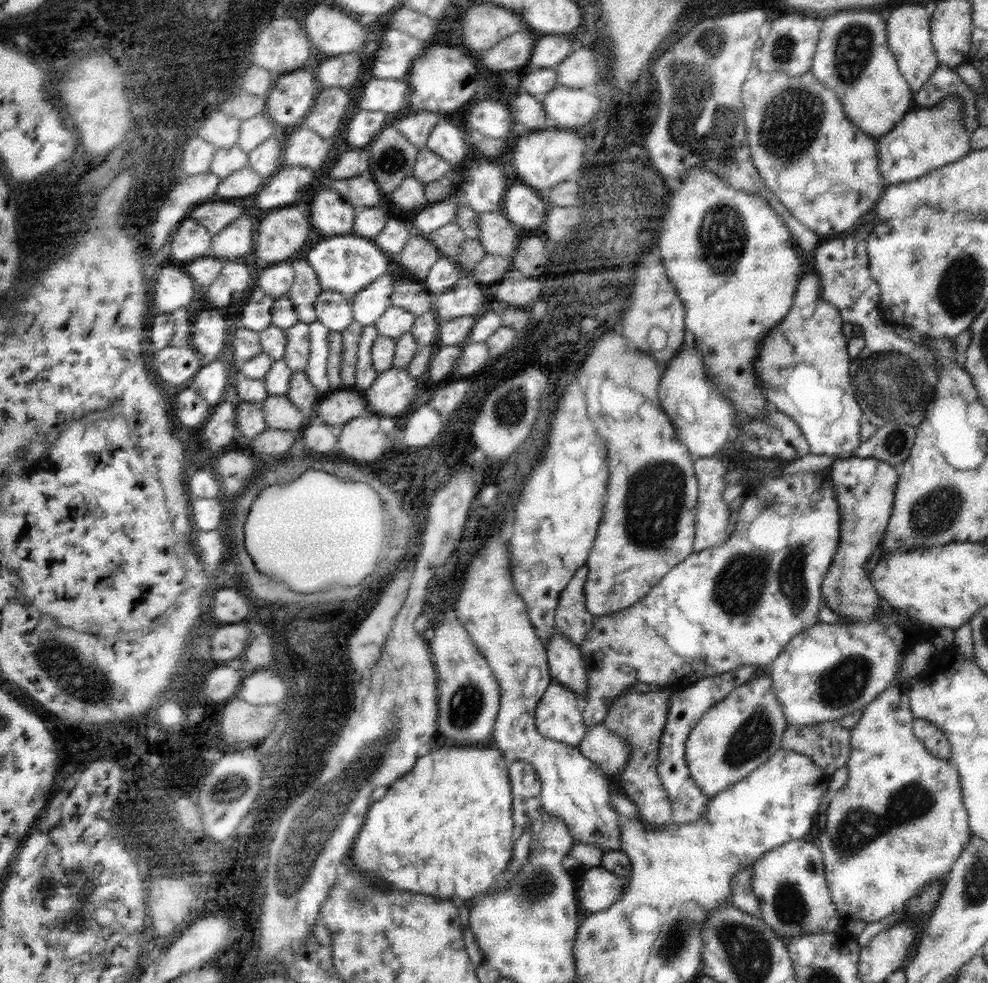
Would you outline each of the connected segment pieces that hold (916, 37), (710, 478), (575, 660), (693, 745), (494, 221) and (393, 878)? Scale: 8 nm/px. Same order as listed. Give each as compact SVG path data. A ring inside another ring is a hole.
M906 3L890 11L886 21L886 36L889 49L895 56L902 77L910 85L912 93L918 93L930 76L940 66L930 34L931 15L926 11L925 4Z
M720 454L712 457L693 456L693 458L693 471L698 483L693 552L701 552L716 546L724 546L732 531L733 519L729 504L722 497L727 482L725 481L726 466L722 463Z
M559 632L552 635L545 647L552 681L560 683L584 700L586 669L583 665L582 651L565 634Z
M770 675L754 678L732 690L724 700L704 713L685 742L686 764L696 786L712 797L746 778L781 748L781 738L787 726Z
M482 212L477 216L479 222L478 240L488 254L511 257L522 238L522 230L510 222L504 214Z
M476 745L428 746L419 755L412 770L389 785L383 798L371 803L347 865L364 872L364 876L370 880L382 882L394 890L428 894L441 900L474 899L496 887L498 878L512 860L514 840L518 835L512 816L512 797L506 760L497 748Z

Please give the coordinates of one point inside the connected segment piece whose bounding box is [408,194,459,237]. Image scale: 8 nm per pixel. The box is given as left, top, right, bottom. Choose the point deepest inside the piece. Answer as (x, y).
(432, 216)

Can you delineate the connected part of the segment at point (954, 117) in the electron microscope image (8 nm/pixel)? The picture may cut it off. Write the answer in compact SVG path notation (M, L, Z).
M958 95L946 97L932 109L920 108L914 112L908 112L896 126L892 127L887 134L878 138L879 171L884 177L885 184L892 185L901 182L916 180L932 169L950 164L960 160L963 156L971 152L969 144L972 133L963 125L964 103L960 101Z

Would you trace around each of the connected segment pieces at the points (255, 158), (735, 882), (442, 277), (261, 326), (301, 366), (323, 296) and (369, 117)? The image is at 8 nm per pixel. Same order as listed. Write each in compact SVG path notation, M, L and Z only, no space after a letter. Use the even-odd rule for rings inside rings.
M272 135L266 142L263 142L260 146L257 146L256 149L247 154L248 165L264 180L268 180L277 173L277 170L283 163L282 146L278 138Z
M753 867L743 868L731 878L731 895L729 900L737 909L743 910L754 918L761 919L760 901L757 900L752 888Z
M440 256L422 282L434 297L452 288L454 283L464 275L465 272L454 259Z
M256 285L247 297L246 305L242 308L236 324L258 333L271 325L271 308L275 299Z
M298 320L294 326L285 330L285 334L284 362L293 372L304 371L310 352L309 324Z
M323 290L316 299L315 311L316 321L337 333L355 321L351 298L339 292Z
M360 110L342 130L348 144L356 146L354 149L363 149L388 124L389 118L384 112Z

